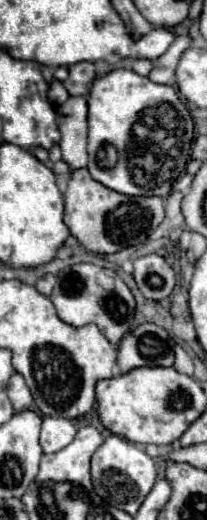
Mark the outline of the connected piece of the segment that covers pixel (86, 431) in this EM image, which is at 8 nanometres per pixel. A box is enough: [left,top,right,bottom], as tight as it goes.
[36,427,104,493]

